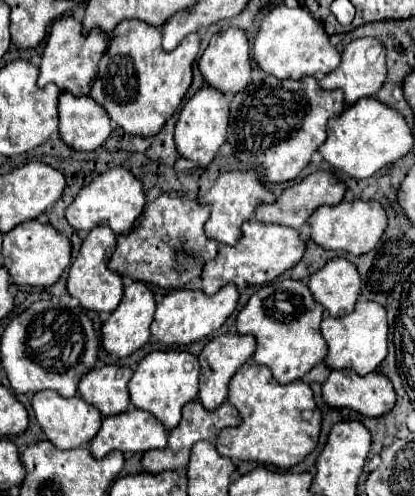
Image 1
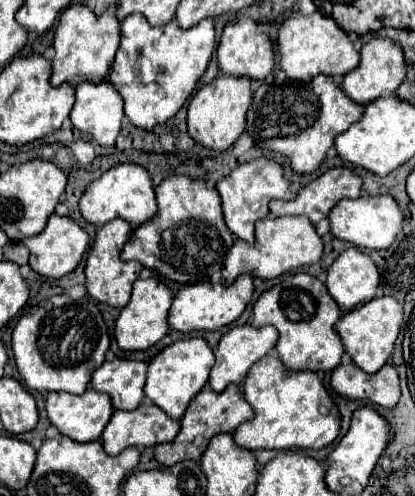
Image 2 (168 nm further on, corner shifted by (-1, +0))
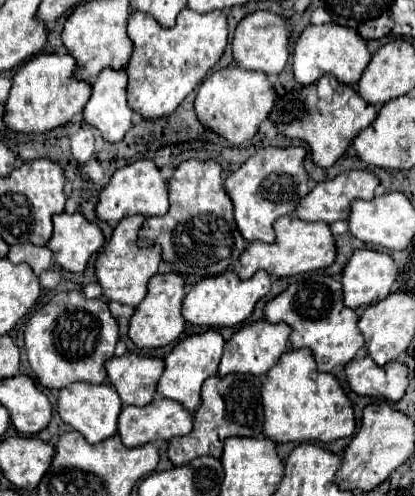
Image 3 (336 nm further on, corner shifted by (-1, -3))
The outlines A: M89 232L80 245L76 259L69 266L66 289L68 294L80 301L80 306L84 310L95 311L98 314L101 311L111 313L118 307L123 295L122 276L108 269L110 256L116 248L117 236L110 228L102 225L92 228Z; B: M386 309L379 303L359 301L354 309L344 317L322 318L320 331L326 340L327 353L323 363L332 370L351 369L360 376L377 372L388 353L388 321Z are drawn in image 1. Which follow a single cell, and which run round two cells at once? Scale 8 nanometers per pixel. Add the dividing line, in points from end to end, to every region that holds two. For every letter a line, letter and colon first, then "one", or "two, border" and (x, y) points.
A: one
B: one

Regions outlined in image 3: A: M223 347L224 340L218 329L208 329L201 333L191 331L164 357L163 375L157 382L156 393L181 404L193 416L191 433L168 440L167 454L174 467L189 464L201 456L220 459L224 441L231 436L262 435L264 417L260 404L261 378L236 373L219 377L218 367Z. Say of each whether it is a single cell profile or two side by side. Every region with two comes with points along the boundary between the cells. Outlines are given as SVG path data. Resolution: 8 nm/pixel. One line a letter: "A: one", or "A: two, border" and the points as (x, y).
A: two, border (217, 375), (211, 375), (201, 385), (199, 391), (200, 403), (192, 413)

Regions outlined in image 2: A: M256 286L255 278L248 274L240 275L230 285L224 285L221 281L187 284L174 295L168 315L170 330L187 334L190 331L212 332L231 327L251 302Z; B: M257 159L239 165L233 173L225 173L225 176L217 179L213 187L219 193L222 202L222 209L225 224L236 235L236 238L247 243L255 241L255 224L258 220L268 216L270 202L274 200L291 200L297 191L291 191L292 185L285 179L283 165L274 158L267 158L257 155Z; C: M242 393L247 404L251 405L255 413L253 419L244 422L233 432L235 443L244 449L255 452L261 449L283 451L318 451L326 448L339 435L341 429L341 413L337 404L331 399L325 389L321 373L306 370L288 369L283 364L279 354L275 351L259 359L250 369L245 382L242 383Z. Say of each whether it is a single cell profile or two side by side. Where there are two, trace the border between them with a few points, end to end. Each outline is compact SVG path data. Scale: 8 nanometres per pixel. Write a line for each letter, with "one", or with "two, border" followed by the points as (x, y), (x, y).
A: one
B: one
C: one

